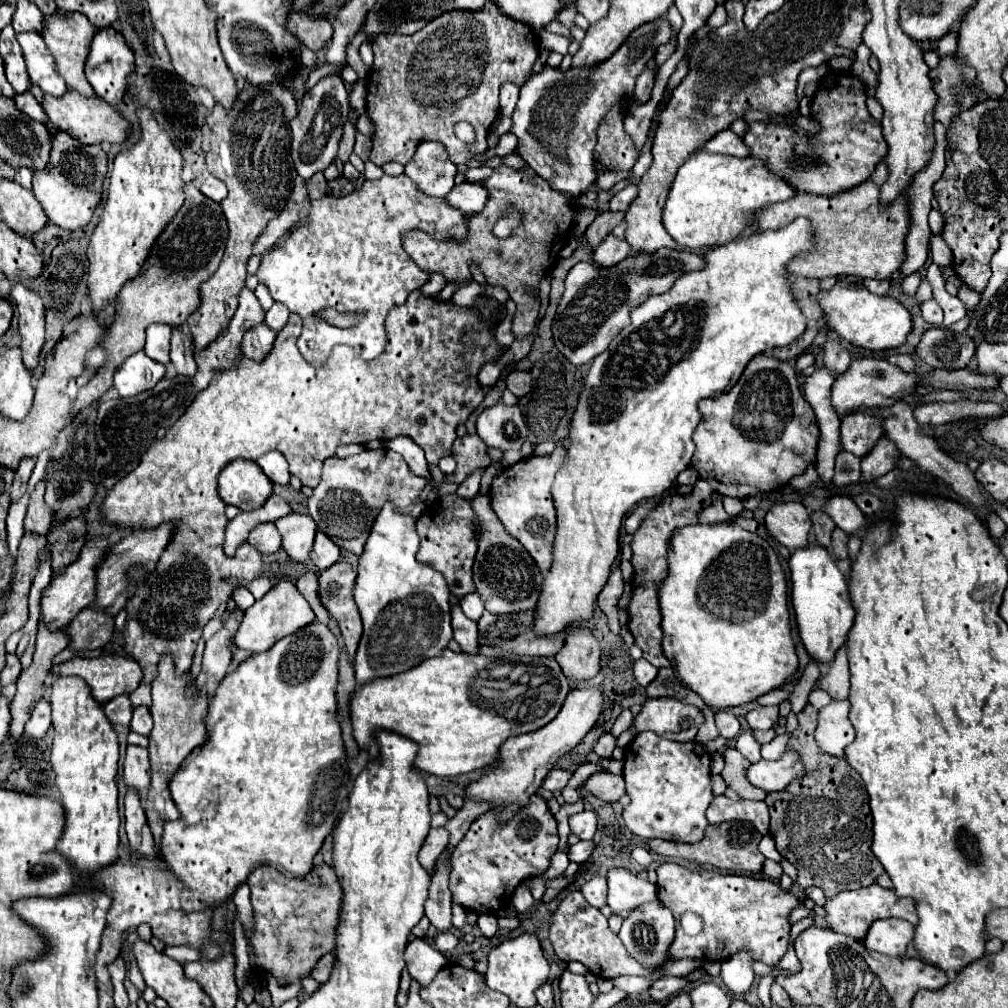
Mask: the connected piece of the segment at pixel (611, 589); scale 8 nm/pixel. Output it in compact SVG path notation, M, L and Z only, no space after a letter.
M614 569L608 577L608 583L604 585L602 593L598 595L598 607L606 613L608 617L608 625L614 633L618 633L621 627L618 625L618 599L622 595L624 589L624 581L622 581L622 573L620 569Z

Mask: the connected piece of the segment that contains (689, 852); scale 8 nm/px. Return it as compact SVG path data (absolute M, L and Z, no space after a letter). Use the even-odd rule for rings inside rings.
M726 821L726 823L718 823L718 825L708 825L704 837L698 843L672 843L672 841L664 841L664 839L648 839L646 841L642 837L632 835L628 845L632 845L632 847L644 845L658 855L680 857L680 859L688 859L698 865L714 865L718 869L728 869L728 871L736 871L736 873L760 873L762 863L764 863L764 855L758 851L760 839L762 839L762 835L756 833L756 829L752 829L752 825L748 825L744 821Z

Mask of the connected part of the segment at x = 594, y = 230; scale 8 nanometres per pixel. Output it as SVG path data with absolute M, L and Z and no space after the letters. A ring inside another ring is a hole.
M606 211L602 215L598 215L590 227L586 229L586 239L588 239L588 245L596 247L600 245L608 235L610 231L624 219L624 211Z

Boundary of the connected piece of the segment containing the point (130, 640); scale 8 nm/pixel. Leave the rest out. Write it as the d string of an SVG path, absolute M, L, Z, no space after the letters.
M412 291L406 303L388 311L384 321L388 345L376 359L364 361L356 349L348 345L336 345L324 365L314 367L298 351L296 341L302 333L302 321L298 315L292 313L288 323L278 331L274 347L268 357L264 357L264 361L258 363L242 357L236 367L212 377L210 385L196 395L192 405L166 431L166 435L146 449L138 467L108 493L100 509L104 521L116 523L120 531L136 529L140 523L144 523L146 527L156 527L168 521L176 523L174 539L162 553L156 571L150 573L146 581L142 569L132 571L132 577L138 579L138 589L144 589L144 595L142 591L138 591L126 605L126 651L140 663L144 671L140 687L130 693L132 707L150 705L150 685L156 679L156 665L162 653L174 653L178 675L190 669L196 643L202 635L202 627L214 617L220 603L226 603L236 589L234 585L224 583L222 577L234 575L246 581L262 577L264 563L260 559L260 553L252 545L242 543L236 551L236 557L232 559L226 557L222 551L228 517L224 515L226 505L224 501L220 501L218 495L220 471L234 459L256 461L270 449L278 449L286 455L290 473L298 477L302 485L314 489L314 485L320 481L322 463L332 457L340 445L366 445L374 439L392 441L400 435L414 439L424 449L428 463L440 461L440 457L450 455L452 443L456 439L456 427L468 419L468 415L482 403L486 395L476 379L478 367L482 367L484 363L496 363L498 357L506 351L506 347L502 347L494 339L496 323L498 303L494 299L478 299L478 303L474 303L472 307L458 307L452 301L440 301L438 297L422 295L422 291Z

